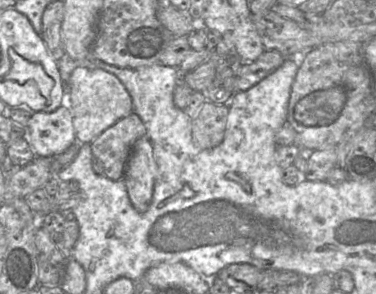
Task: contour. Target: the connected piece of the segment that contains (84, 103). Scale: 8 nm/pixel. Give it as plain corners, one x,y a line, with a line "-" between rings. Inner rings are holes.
74,69
66,90
66,104
72,112
76,141
81,144
91,144
106,129
133,113
132,99
124,85
116,76
102,69

